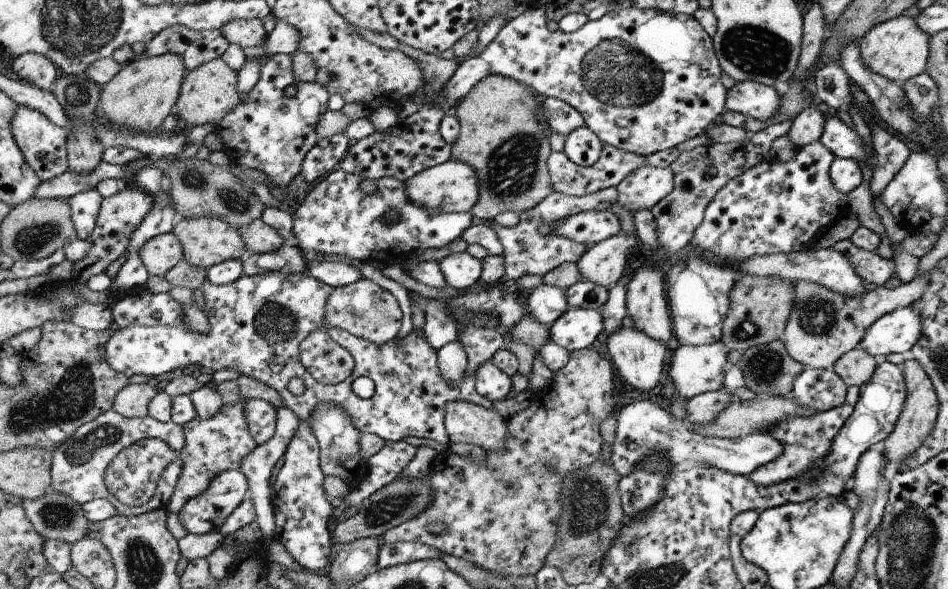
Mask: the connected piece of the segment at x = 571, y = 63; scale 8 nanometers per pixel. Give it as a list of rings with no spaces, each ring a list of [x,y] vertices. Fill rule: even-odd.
[[[629,3],[610,8],[609,12],[604,14],[600,20],[586,22],[584,26],[572,33],[566,33],[559,29],[556,32],[549,32],[547,18],[541,4],[523,12],[514,18],[514,20],[508,21],[508,24],[498,32],[498,36],[492,40],[492,43],[479,56],[465,59],[459,63],[454,75],[446,82],[446,88],[444,88],[442,96],[436,100],[436,104],[433,104],[433,106],[435,108],[442,108],[445,114],[447,112],[452,113],[458,102],[464,96],[467,96],[468,92],[471,92],[471,89],[477,83],[480,83],[480,80],[483,80],[486,76],[492,76],[492,74],[500,74],[501,76],[518,80],[520,84],[524,84],[524,86],[530,88],[540,99],[556,97],[566,102],[566,104],[572,106],[577,112],[580,112],[580,115],[584,118],[585,126],[598,136],[603,145],[610,144],[614,148],[640,156],[652,156],[656,152],[672,149],[686,140],[702,135],[706,128],[712,122],[716,122],[720,114],[723,114],[727,98],[727,90],[720,81],[723,72],[714,51],[713,38],[708,35],[708,32],[704,31],[704,28],[702,28],[700,22],[694,16],[636,8],[636,6]]]

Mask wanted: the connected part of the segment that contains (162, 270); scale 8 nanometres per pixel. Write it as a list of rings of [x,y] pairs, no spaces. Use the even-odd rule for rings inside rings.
[[[173,232],[154,236],[140,248],[140,260],[150,276],[165,276],[183,259],[183,244]]]

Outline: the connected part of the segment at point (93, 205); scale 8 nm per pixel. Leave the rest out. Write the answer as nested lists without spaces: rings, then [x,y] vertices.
[[[93,189],[80,192],[68,201],[71,206],[72,222],[79,240],[86,241],[86,238],[90,238],[94,232],[102,200],[103,197],[96,189]]]

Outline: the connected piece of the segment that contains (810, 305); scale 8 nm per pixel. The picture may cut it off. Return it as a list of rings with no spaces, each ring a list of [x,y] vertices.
[[[925,272],[894,290],[888,290],[881,285],[874,290],[864,292],[862,296],[852,298],[852,296],[834,294],[832,290],[820,284],[798,280],[794,288],[792,314],[782,337],[784,346],[788,354],[804,367],[832,369],[846,352],[853,350],[862,341],[874,322],[900,307],[911,306],[912,302],[920,300],[928,284],[930,284],[930,272]]]

